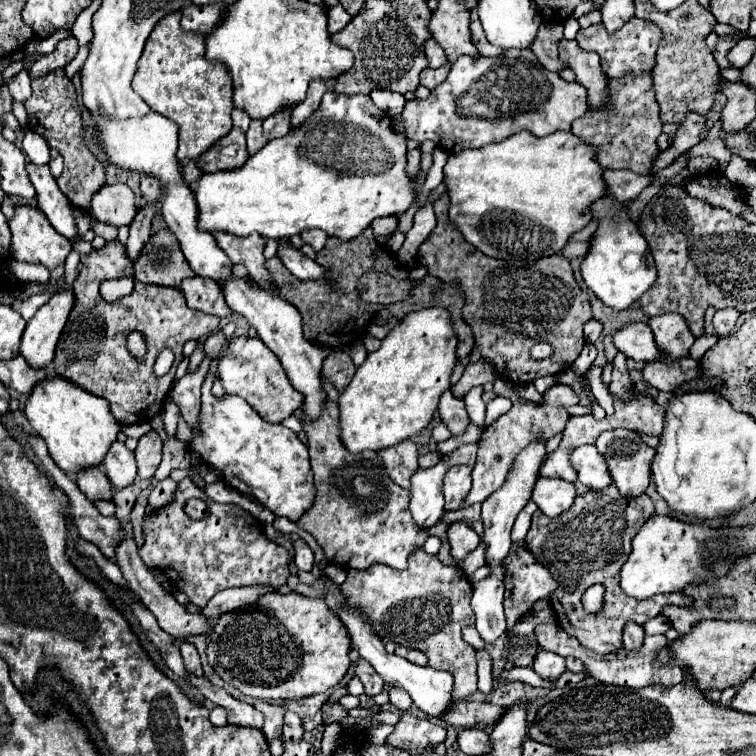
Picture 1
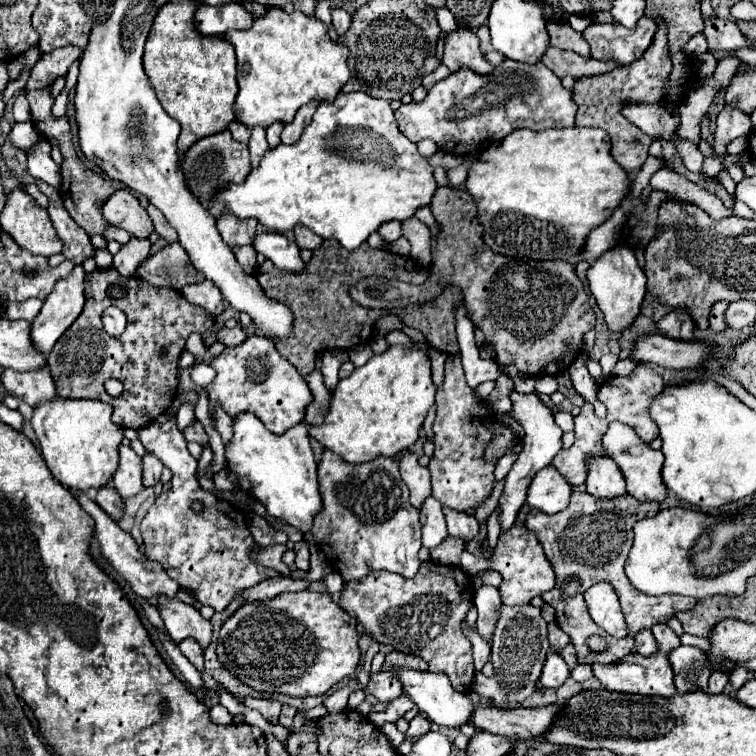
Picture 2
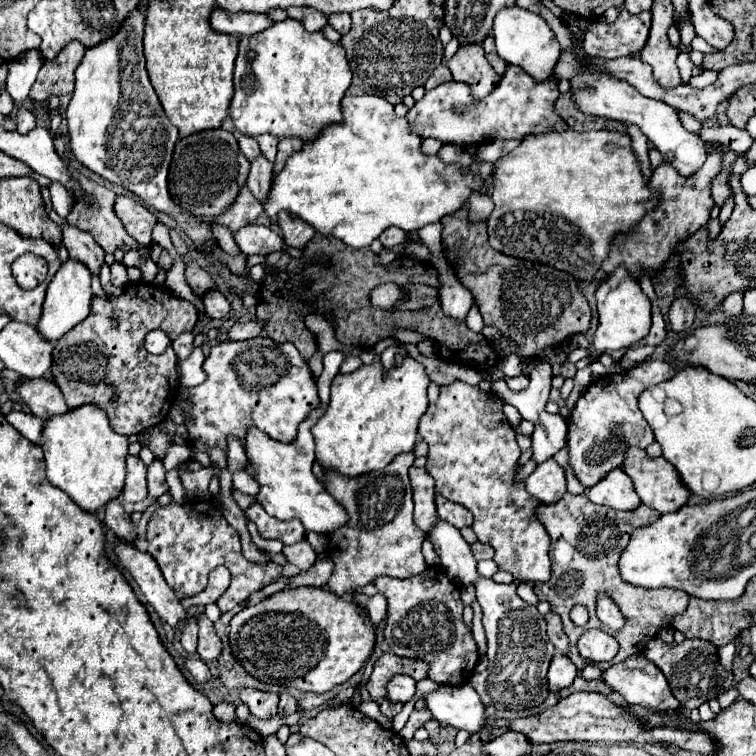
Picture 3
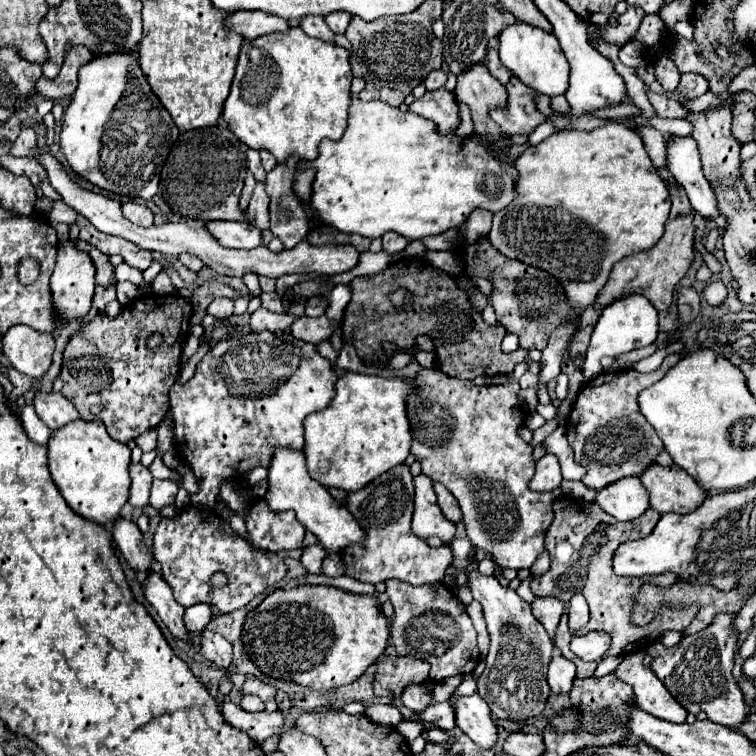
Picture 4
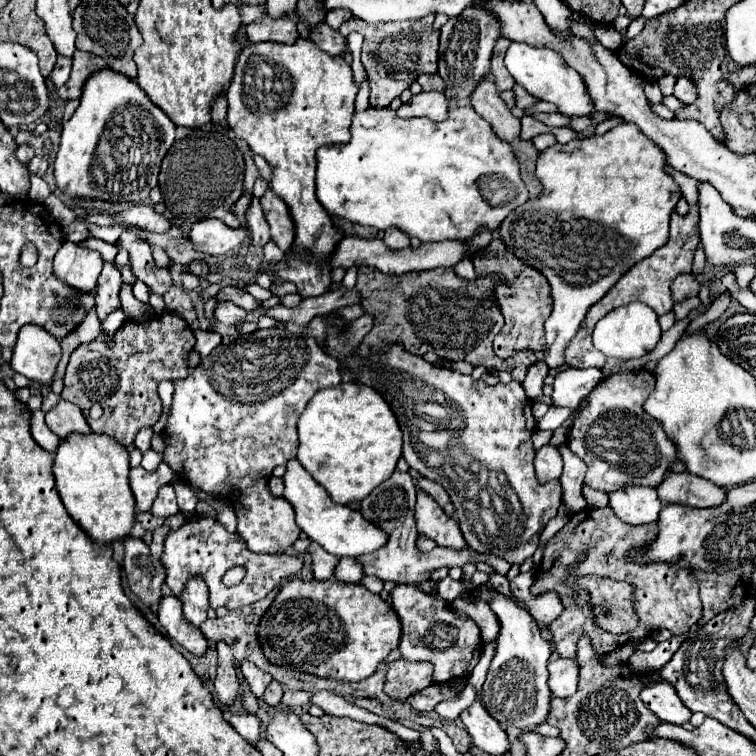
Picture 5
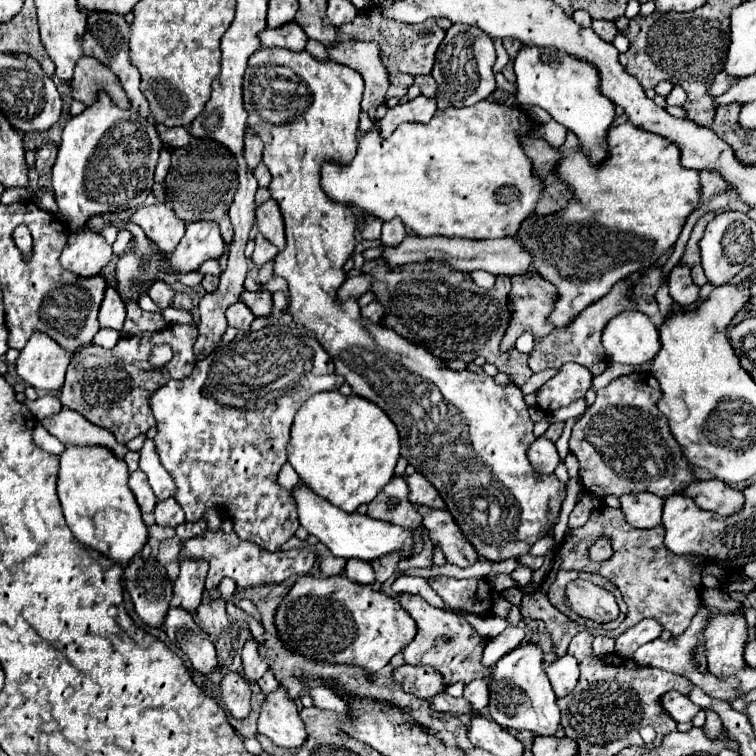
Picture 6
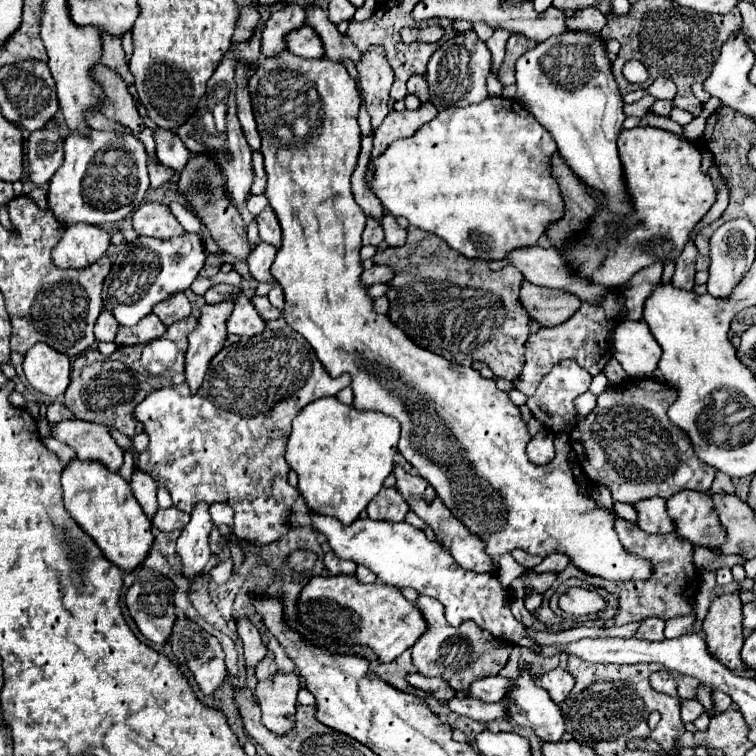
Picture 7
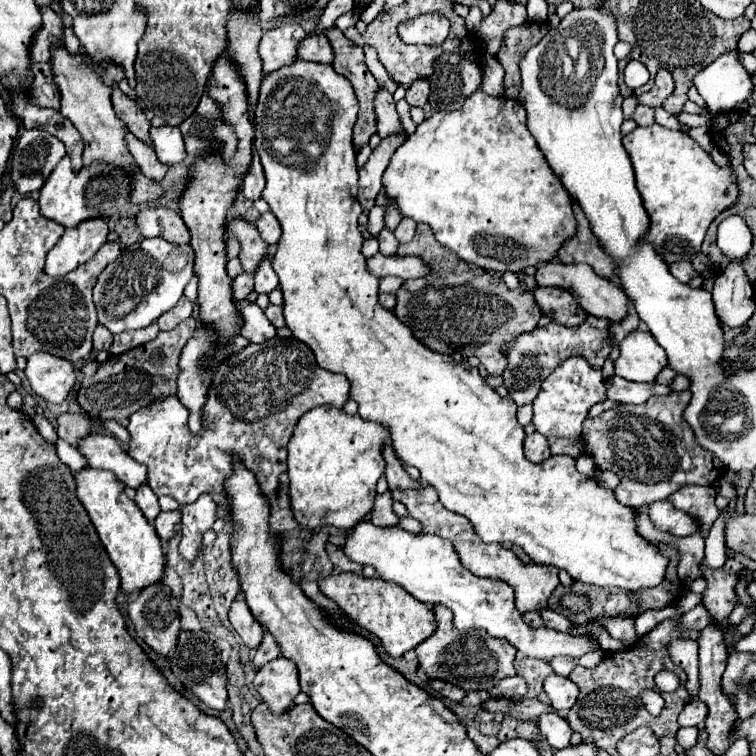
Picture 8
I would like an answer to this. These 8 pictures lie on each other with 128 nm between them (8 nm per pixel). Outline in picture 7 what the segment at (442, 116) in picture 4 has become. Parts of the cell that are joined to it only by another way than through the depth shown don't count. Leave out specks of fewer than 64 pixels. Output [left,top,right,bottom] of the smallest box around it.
[370,102,438,158]

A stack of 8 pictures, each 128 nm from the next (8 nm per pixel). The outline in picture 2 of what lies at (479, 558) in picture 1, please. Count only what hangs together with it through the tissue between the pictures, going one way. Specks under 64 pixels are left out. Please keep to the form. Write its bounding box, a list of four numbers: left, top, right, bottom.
[481,506,501,551]

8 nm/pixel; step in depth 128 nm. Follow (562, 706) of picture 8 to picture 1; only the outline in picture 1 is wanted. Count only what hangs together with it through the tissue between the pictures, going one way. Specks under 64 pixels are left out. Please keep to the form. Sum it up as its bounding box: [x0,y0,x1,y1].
[534,650,566,682]

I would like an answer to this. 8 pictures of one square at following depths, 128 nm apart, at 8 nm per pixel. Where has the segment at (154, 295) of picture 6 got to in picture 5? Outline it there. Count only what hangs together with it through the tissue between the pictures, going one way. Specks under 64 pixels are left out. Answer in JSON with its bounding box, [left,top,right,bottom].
[116,230,172,296]

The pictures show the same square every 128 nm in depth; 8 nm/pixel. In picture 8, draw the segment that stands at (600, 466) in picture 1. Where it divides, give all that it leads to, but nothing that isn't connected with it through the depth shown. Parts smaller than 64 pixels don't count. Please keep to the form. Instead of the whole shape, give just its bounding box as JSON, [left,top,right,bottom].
[648,500,700,536]

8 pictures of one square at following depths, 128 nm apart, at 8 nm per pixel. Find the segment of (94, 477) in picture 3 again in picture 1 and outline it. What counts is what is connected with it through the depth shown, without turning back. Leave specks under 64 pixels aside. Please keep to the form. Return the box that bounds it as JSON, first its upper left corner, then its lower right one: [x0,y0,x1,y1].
[24,374,122,474]

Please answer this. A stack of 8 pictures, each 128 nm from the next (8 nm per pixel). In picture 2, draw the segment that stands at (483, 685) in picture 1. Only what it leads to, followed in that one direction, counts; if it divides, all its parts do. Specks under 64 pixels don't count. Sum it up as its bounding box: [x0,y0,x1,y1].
[462,622,490,670]

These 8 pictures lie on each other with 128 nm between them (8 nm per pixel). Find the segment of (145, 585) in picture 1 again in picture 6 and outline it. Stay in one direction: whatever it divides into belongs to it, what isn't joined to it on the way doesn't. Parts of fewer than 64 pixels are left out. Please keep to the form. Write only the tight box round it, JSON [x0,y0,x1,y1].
[220,674,250,718]

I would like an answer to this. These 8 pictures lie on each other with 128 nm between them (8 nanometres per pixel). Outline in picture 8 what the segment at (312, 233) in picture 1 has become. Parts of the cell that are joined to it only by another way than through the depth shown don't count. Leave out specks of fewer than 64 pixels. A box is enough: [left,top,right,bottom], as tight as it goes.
[256,212,280,248]

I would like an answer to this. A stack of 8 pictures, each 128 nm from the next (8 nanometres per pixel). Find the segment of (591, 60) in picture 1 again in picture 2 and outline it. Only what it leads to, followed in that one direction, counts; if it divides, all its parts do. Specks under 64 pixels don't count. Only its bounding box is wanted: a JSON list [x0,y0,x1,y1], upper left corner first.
[552,22,590,58]

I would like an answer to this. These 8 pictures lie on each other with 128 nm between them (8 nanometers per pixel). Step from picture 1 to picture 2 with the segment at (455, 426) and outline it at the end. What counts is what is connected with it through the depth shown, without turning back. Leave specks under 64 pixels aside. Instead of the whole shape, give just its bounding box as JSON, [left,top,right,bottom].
[426,348,446,386]

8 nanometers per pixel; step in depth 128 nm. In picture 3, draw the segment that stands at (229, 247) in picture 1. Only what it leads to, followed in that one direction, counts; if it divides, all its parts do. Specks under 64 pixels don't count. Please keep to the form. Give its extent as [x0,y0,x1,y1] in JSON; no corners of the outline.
[214,186,264,232]

